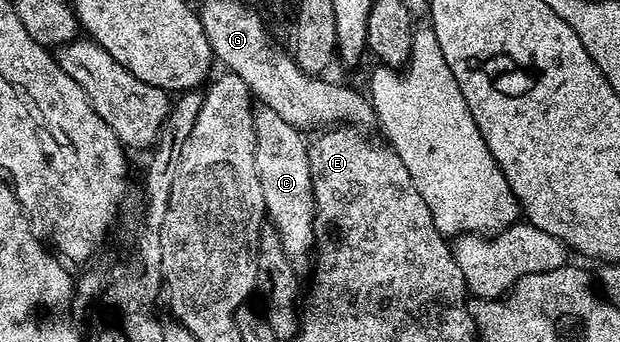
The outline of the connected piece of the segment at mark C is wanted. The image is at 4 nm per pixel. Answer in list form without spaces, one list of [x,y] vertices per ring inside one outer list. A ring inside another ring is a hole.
[[[260,106],[255,112],[255,165],[263,185],[265,212],[283,241],[283,249],[299,263],[316,246],[316,207],[311,181],[308,142],[304,134],[280,118],[275,111]]]

